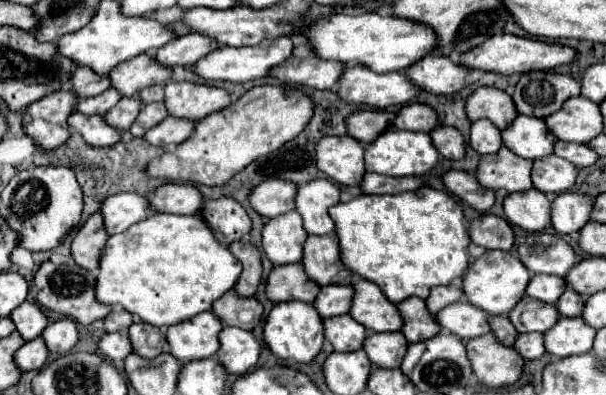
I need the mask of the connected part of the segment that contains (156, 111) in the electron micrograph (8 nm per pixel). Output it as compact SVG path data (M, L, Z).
M147 103L147 105L141 109L139 117L135 119L135 123L131 125L129 131L131 131L133 137L143 137L151 127L159 125L167 115L169 115L169 113L167 113L165 103Z

